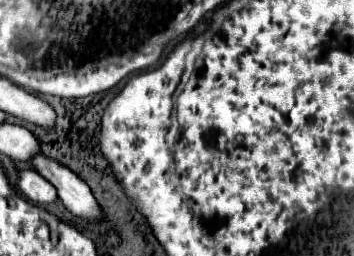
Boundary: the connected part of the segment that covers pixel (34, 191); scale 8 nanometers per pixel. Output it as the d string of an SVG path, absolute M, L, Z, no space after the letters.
M22 170L18 188L28 200L32 200L36 204L52 204L58 200L56 188L44 176L40 176L36 170Z

